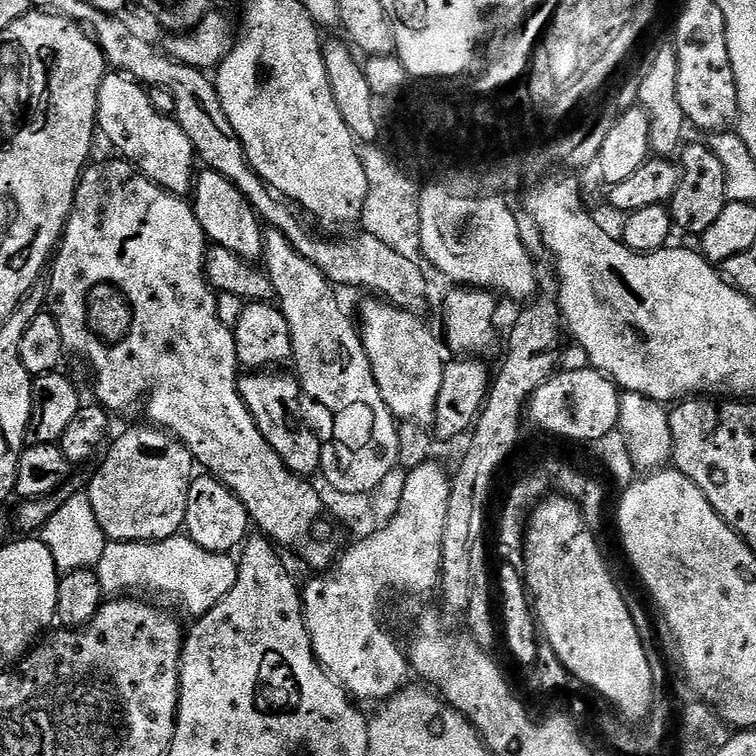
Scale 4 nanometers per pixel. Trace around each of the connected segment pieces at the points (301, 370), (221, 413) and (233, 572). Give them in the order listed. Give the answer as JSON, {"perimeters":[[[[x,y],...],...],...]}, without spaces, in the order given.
{"perimeters":[[[[268,228],[264,233],[264,255],[262,267],[267,272],[272,283],[272,295],[281,314],[290,326],[292,339],[291,363],[296,364],[294,375],[302,389],[303,395],[317,400],[332,416],[333,440],[327,440],[320,447],[321,477],[330,482],[335,490],[341,494],[373,493],[390,473],[397,467],[400,455],[398,454],[398,421],[392,411],[386,406],[382,394],[378,390],[378,382],[374,382],[374,374],[370,366],[370,358],[364,349],[364,342],[360,339],[357,325],[344,313],[340,300],[336,297],[337,289],[331,280],[327,280],[318,270],[314,262],[302,258],[290,246],[290,242],[282,233],[274,228]]],[[[123,159],[108,160],[105,164],[89,163],[84,169],[84,175],[80,177],[80,185],[76,188],[76,197],[72,213],[68,215],[68,224],[64,228],[64,234],[60,237],[58,251],[50,264],[50,311],[53,318],[58,322],[58,330],[62,330],[62,342],[69,353],[72,352],[82,359],[88,360],[92,372],[96,375],[95,403],[109,413],[124,412],[127,408],[135,406],[139,400],[148,396],[144,404],[144,412],[148,415],[147,423],[176,437],[180,443],[186,446],[186,450],[192,455],[193,461],[200,464],[207,475],[214,477],[220,484],[224,484],[232,491],[232,495],[238,497],[242,506],[246,506],[249,521],[256,524],[261,533],[267,536],[273,544],[281,549],[293,548],[312,570],[327,570],[332,567],[338,556],[338,548],[335,548],[328,540],[315,540],[312,535],[316,532],[316,523],[320,515],[325,515],[325,509],[319,500],[318,494],[312,489],[311,483],[303,476],[297,476],[295,472],[278,458],[278,454],[268,445],[266,438],[258,430],[250,410],[242,402],[238,387],[238,354],[236,353],[236,333],[224,325],[222,318],[218,318],[218,306],[216,305],[217,293],[208,282],[208,275],[204,272],[204,260],[208,257],[210,241],[205,236],[202,226],[198,222],[196,213],[192,211],[191,203],[187,199],[174,196],[164,188],[159,188],[153,180],[147,180],[140,175],[135,164]]],[[[177,534],[146,544],[121,540],[109,542],[94,571],[105,597],[120,598],[128,593],[161,596],[177,604],[182,611],[189,612],[192,618],[199,618],[230,594],[238,578],[236,565],[237,561],[231,555],[202,550],[202,546],[188,539],[187,535]]]]}

